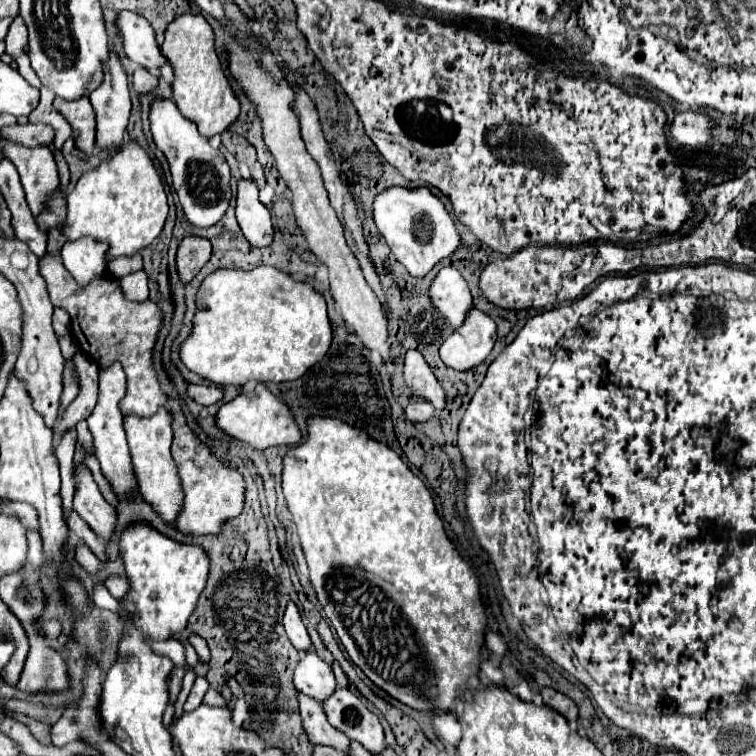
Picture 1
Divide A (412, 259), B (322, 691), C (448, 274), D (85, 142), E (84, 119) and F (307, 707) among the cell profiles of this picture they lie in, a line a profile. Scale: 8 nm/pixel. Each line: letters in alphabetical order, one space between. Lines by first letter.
A
B
C
D E
F

